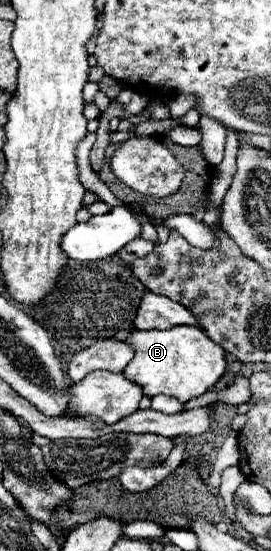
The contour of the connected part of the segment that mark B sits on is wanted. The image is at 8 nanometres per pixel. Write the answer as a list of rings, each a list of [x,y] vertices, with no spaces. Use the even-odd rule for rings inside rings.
[[[174,326],[168,330],[134,330],[132,336],[128,338],[128,342],[134,346],[134,358],[128,362],[128,366],[124,368],[124,376],[138,384],[146,396],[156,396],[156,394],[166,394],[172,396],[176,400],[180,400],[182,404],[188,402],[194,396],[204,394],[206,390],[210,390],[226,372],[226,352],[222,346],[218,346],[216,342],[212,342],[206,332],[198,326]]]

